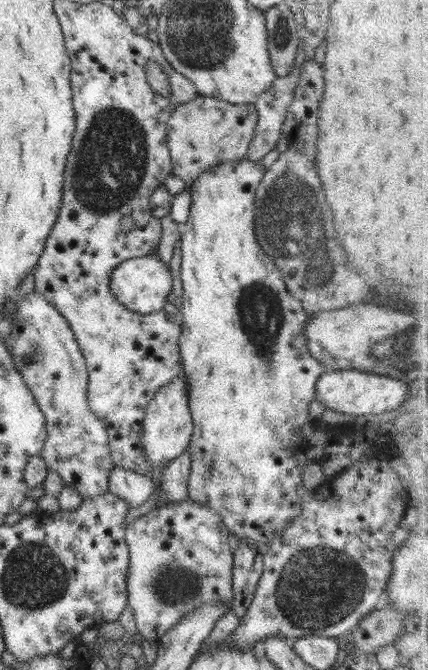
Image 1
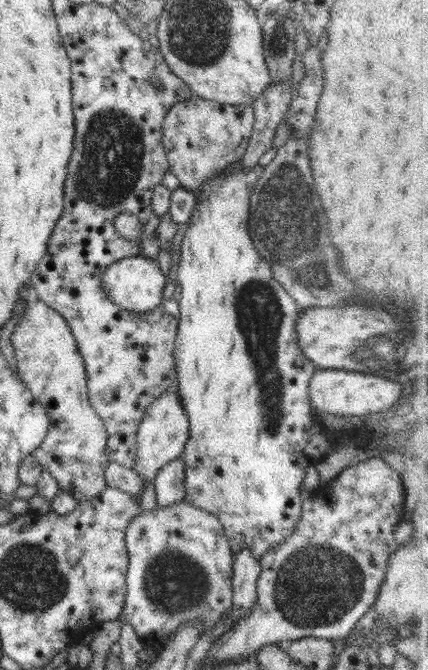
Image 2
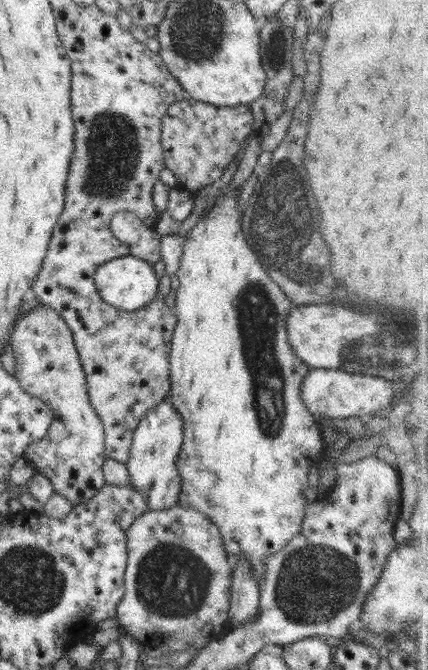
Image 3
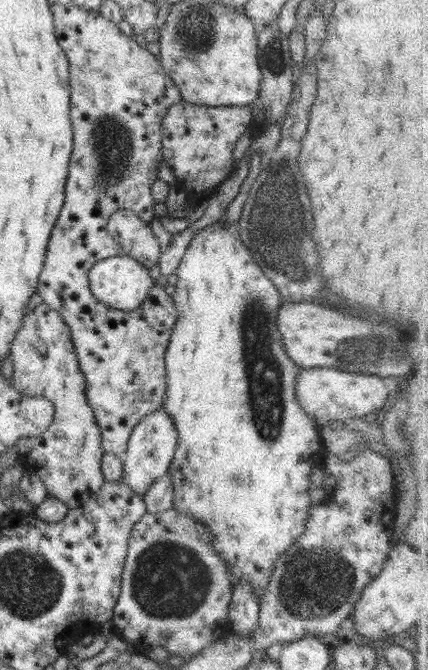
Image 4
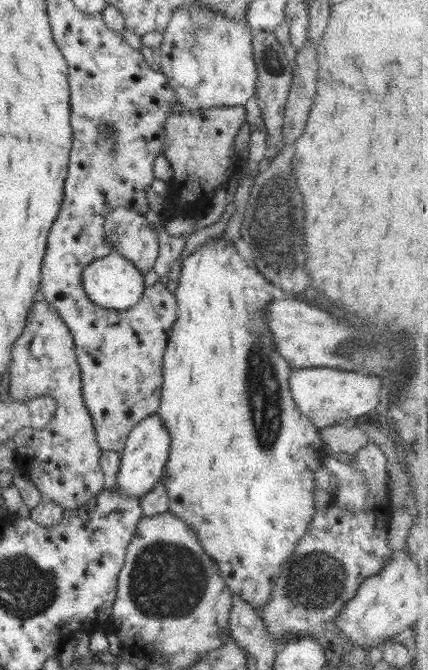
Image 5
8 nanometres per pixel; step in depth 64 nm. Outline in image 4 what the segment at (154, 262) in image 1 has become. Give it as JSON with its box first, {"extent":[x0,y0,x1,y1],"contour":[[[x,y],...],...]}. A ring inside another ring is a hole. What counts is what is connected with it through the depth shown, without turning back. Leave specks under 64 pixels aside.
{"extent":[88,254,157,313],"contour":[[[124,254],[95,262],[90,269],[88,279],[90,279],[90,290],[96,299],[113,309],[137,313],[140,312],[146,298],[152,293],[152,289],[157,286],[150,277],[148,267],[144,267],[144,264]]]}

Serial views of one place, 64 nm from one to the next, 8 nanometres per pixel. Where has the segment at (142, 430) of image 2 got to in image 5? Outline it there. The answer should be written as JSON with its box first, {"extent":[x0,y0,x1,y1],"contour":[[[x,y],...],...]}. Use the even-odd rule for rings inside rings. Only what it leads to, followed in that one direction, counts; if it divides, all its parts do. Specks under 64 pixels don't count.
{"extent":[116,413,172,498],"contour":[[[158,413],[143,418],[128,434],[124,450],[120,454],[120,470],[116,474],[116,485],[120,493],[140,498],[161,480],[164,466],[168,462],[168,450],[172,448],[172,435]]]}

